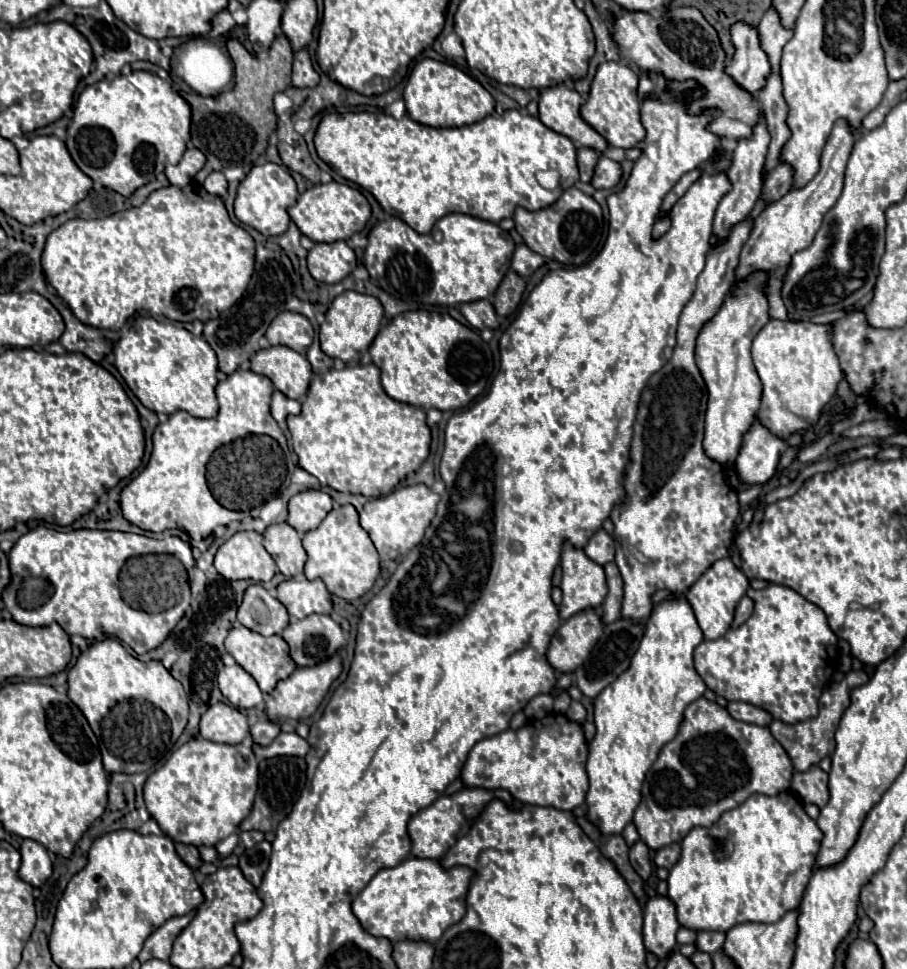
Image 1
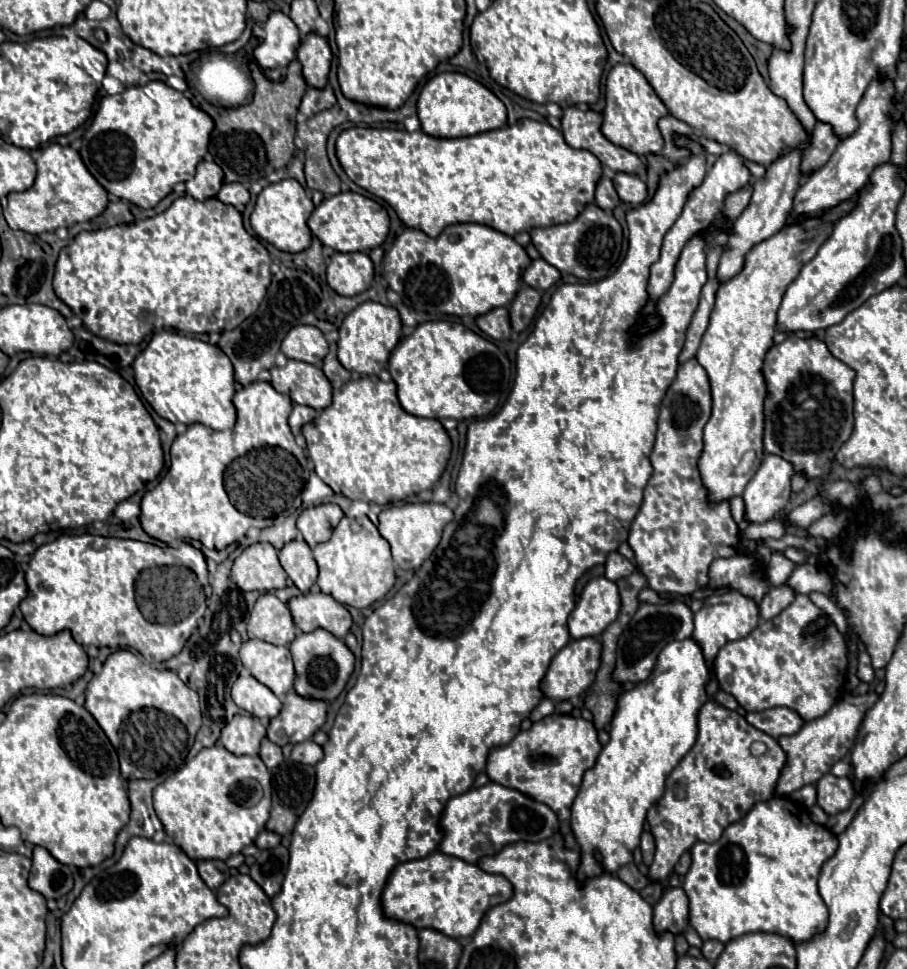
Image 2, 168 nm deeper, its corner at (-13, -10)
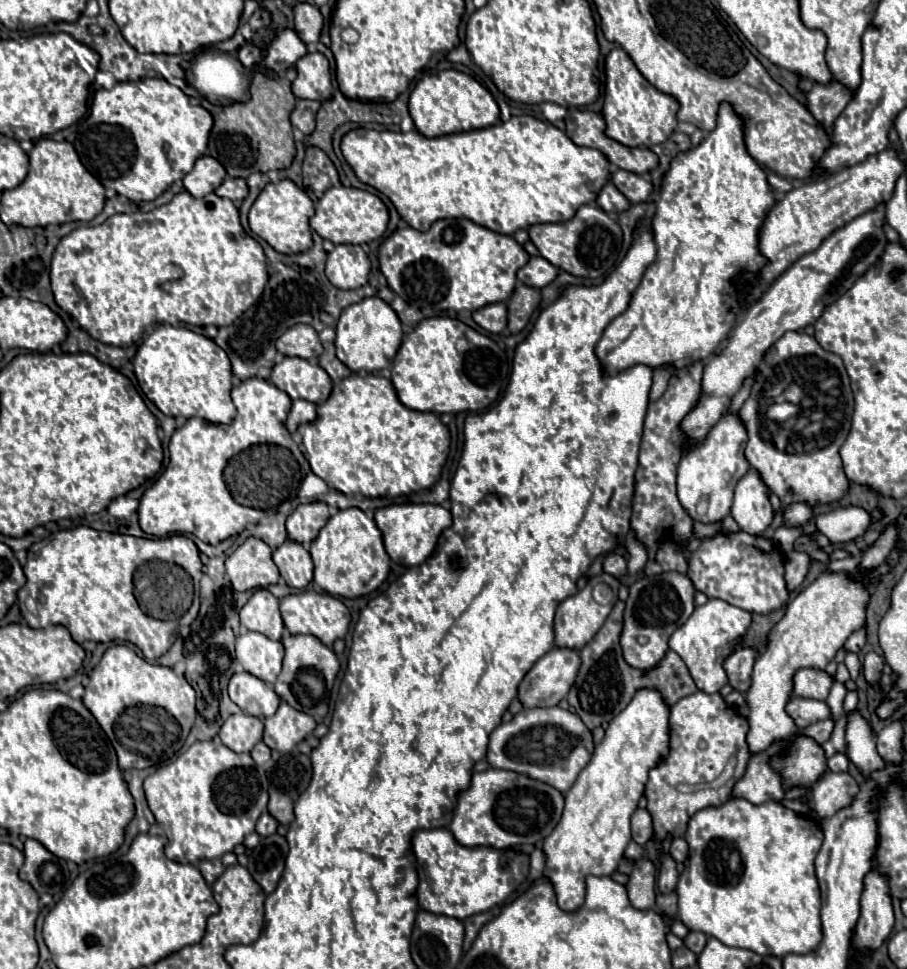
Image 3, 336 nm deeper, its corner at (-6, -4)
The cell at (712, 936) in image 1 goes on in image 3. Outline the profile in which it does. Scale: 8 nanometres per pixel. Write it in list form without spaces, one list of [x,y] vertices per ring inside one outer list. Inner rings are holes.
[[[691,931],[685,939],[685,945],[693,951],[693,953],[701,953],[703,951],[703,947],[705,947],[705,943],[707,943],[707,935],[705,933],[695,933],[695,931]]]

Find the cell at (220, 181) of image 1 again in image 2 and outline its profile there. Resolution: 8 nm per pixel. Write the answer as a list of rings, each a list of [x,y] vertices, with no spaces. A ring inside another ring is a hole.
[[[224,183],[218,193],[218,199],[234,207],[244,207],[250,201],[250,195],[242,183]]]

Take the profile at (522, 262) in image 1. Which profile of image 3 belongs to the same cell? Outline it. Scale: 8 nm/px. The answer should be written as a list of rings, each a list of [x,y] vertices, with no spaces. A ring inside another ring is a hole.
[[[537,255],[537,257],[531,257],[527,261],[527,265],[517,271],[517,279],[523,281],[525,285],[529,285],[529,287],[541,289],[547,283],[551,283],[557,273],[559,273],[557,267],[553,267],[547,259],[543,259],[541,255]]]

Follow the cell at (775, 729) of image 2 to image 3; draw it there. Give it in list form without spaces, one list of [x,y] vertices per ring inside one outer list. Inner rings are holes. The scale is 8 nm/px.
[[[793,697],[787,703],[785,711],[795,721],[797,727],[807,727],[809,723],[821,721],[821,719],[825,719],[825,717],[831,715],[827,703],[815,701],[815,699],[797,699],[797,697]]]

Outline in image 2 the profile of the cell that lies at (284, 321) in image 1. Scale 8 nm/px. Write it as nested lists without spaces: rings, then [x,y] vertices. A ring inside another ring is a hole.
[[[296,325],[284,337],[282,353],[288,359],[298,359],[298,361],[322,367],[322,361],[328,353],[328,343],[320,329],[312,325]]]

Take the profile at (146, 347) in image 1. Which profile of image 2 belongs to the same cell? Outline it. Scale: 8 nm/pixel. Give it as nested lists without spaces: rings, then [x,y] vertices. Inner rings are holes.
[[[160,331],[134,359],[132,367],[144,399],[160,417],[170,421],[172,411],[184,425],[202,423],[216,431],[232,429],[236,425],[236,407],[232,403],[234,369],[220,347],[180,333]]]

